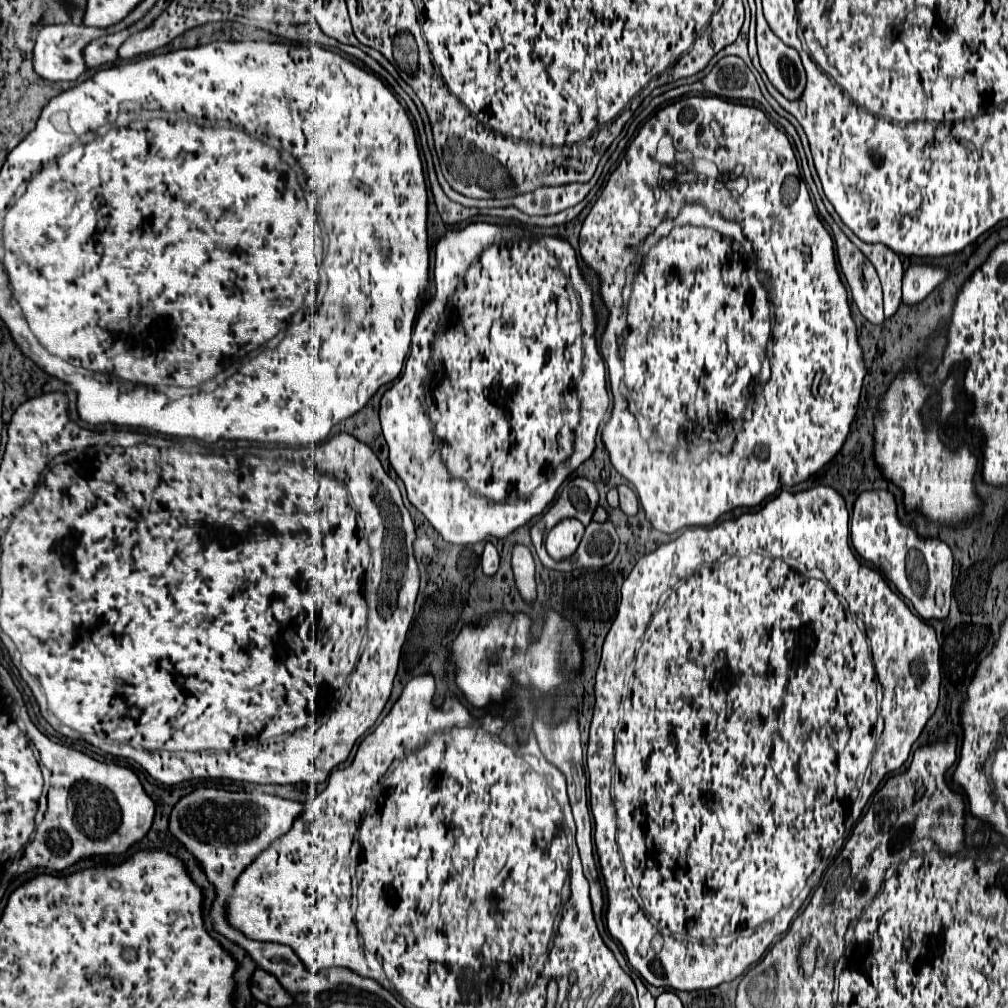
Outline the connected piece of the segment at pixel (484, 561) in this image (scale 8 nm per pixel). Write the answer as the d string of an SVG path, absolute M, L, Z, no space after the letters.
M491 541L485 543L485 551L483 551L483 557L481 557L481 565L483 565L483 573L485 575L495 575L497 567L499 567L499 553L493 547Z

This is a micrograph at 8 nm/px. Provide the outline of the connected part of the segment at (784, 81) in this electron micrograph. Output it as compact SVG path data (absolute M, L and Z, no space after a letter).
M757 13L757 49L761 67L773 87L787 99L799 99L805 89L805 69L799 53L771 31L763 13Z

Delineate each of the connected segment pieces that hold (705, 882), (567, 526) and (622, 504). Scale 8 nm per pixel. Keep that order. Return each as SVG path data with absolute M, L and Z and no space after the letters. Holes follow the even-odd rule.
M819 485L799 493L781 491L757 513L747 513L708 529L687 529L675 541L659 545L653 553L641 557L635 563L633 571L621 587L623 599L615 615L615 623L605 637L595 677L596 700L586 753L589 802L595 822L594 844L605 881L607 928L623 945L631 967L637 969L643 979L655 987L679 991L711 989L723 981L731 981L743 975L749 965L757 963L769 945L789 929L805 897L813 887L819 885L825 869L838 854L838 851L833 851L837 841L841 849L845 837L862 815L871 793L875 792L887 773L899 769L907 761L913 743L919 739L925 723L937 709L941 683L941 646L935 637L935 629L911 613L907 603L891 591L879 571L857 561L849 547L849 519L845 499L831 487ZM761 515L765 517L767 525L765 531L761 531ZM707 557L719 559L709 563ZM806 567L812 569L807 575ZM655 935L663 937L663 949L659 953L655 953L651 947Z
M563 519L561 523L557 523L557 527L553 527L553 531L549 531L547 539L545 539L545 547L547 553L553 559L565 559L569 555L575 553L581 535L583 535L583 523L577 519Z
M619 485L617 491L619 491L619 509L625 515L635 515L639 509L639 501L637 501L635 493L627 485Z

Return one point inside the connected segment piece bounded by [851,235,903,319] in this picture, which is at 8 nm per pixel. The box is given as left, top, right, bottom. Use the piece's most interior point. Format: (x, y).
(888, 265)

